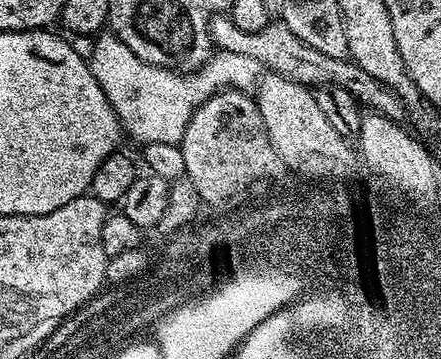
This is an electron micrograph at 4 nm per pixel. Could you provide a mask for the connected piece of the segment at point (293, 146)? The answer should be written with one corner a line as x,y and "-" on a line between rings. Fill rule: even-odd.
269,71
255,86
255,100
259,115
263,115
271,145
287,162
289,168
296,167
305,173
339,175
345,179
357,163
359,164
354,146
349,146
347,138
339,135
339,131
335,131
335,127
327,123
327,115
323,115
310,86
300,85
290,77

